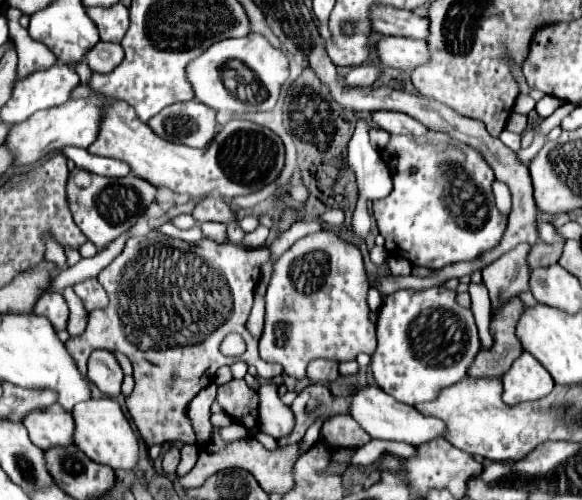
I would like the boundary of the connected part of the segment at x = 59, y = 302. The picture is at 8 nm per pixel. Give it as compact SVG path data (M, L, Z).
M51 291L43 293L37 299L37 303L33 307L33 313L47 317L51 321L51 325L53 325L55 331L63 331L67 327L69 307L67 307L67 303L65 303L65 299L63 299L61 293L51 293Z

